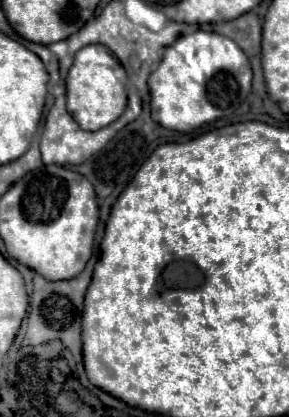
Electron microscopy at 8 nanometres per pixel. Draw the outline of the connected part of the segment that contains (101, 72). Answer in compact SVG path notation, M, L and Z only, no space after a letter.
M86 45L76 53L74 65L66 77L66 89L68 113L86 131L98 131L110 125L124 113L128 105L126 71L122 63L116 57L112 57L110 49L104 45Z

